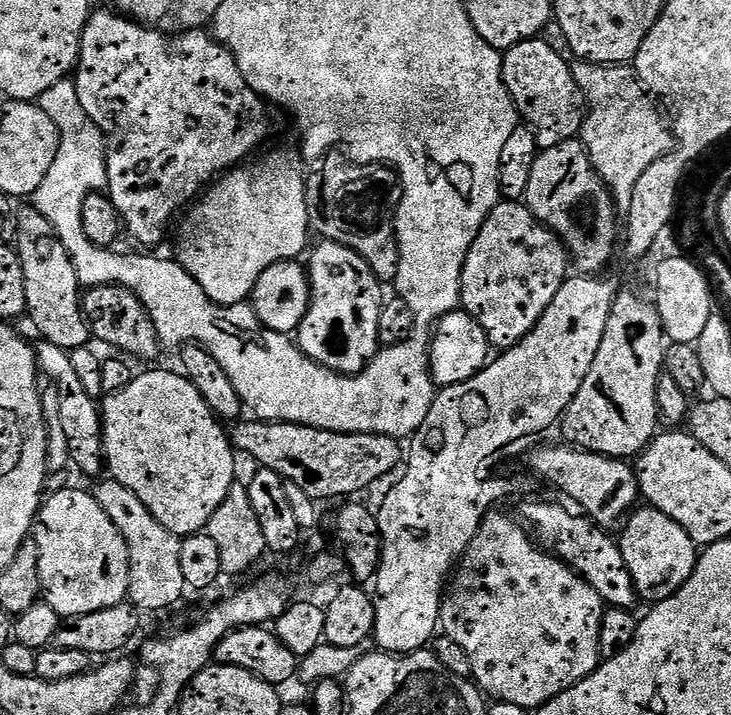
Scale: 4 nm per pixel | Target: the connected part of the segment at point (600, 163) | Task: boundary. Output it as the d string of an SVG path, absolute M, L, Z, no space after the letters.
M576 62L572 64L572 73L586 101L582 129L584 149L598 174L612 189L615 199L620 202L631 201L632 191L642 174L646 174L654 161L673 151L673 133L661 109L652 105L653 97L631 67Z

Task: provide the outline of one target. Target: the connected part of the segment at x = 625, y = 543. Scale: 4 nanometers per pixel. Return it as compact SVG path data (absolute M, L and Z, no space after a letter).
M651 506L637 509L628 519L627 526L618 543L631 578L635 583L637 595L644 601L660 603L668 600L688 581L699 560L698 546L690 538L689 532L668 515Z

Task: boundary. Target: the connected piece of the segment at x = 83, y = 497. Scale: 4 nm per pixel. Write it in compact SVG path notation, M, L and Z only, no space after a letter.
M64 488L61 492L56 492L43 501L42 509L38 517L39 523L44 523L44 533L38 539L40 549L40 581L43 591L46 593L46 602L62 618L75 618L82 614L94 614L98 610L106 610L110 606L118 606L129 599L132 586L132 556L128 553L128 544L122 538L122 534L116 529L116 523L102 510L102 506L97 502L95 495L91 491L83 492L80 488Z

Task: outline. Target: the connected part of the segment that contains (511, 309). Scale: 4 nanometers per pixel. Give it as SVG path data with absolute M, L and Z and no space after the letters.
M501 202L486 218L468 251L460 279L462 308L486 330L493 349L507 350L534 330L569 277L570 257L563 240L529 210L527 203Z

